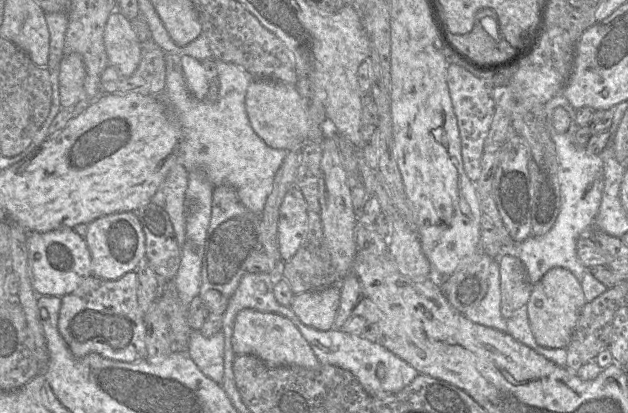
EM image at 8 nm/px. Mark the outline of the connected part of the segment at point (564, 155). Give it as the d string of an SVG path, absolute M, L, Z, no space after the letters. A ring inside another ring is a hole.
M557 94L556 96L554 96L551 100L549 100L547 103L545 103L544 105L545 107L545 113L546 113L546 117L547 117L547 121L548 121L548 128L550 131L550 135L551 135L551 139L555 144L555 148L556 148L556 154L558 157L558 181L559 181L559 189L560 189L560 210L559 210L559 214L557 216L557 219L553 225L553 227L549 230L549 232L547 232L546 234L542 235L542 236L533 236L531 235L530 237L528 237L526 240L524 240L521 243L516 243L513 250L512 251L505 251L505 252L514 252L514 254L522 261L522 263L525 266L525 269L527 271L527 275L529 278L529 281L532 285L538 283L541 278L552 268L555 267L563 267L567 270L569 270L570 272L572 272L574 274L574 276L580 281L582 281L584 274L587 270L587 268L585 268L581 262L578 259L577 256L577 250L576 250L576 244L577 244L577 240L582 236L582 235L590 235L590 232L592 231L593 228L593 223L595 220L595 217L598 213L600 204L601 204L601 198L602 198L602 192L603 192L603 186L604 186L604 174L603 174L603 162L602 159L600 158L599 155L596 154L592 154L590 152L587 152L586 148L576 148L573 144L573 136L575 134L575 132L577 132L577 130L579 129L579 126L576 124L575 118L576 118L576 109L570 104L570 102L567 100L567 98L562 95L562 94ZM556 107L562 107L564 108L571 119L571 123L569 126L569 129L565 132L565 133L558 133L555 128L552 125L552 115L553 115L553 111Z

